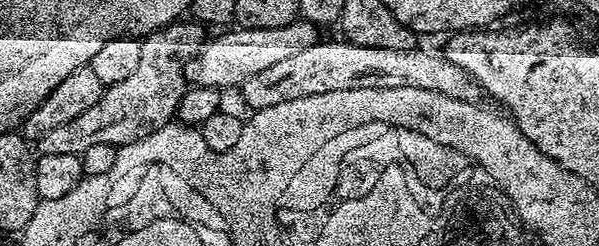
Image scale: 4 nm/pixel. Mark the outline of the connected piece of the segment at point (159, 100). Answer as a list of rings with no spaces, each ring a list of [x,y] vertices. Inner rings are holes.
[[[178,21],[169,23],[165,27],[153,31],[150,35],[141,39],[141,53],[136,69],[119,81],[119,85],[111,85],[105,88],[103,97],[99,97],[96,105],[91,105],[79,117],[67,121],[67,125],[59,125],[51,129],[51,133],[43,133],[43,137],[36,140],[35,147],[42,155],[47,153],[71,153],[72,155],[82,155],[91,149],[91,145],[112,145],[112,147],[125,147],[128,143],[143,141],[143,137],[151,137],[159,129],[163,129],[167,124],[174,122],[177,106],[183,97],[187,86],[185,80],[185,66],[192,64],[197,56],[201,54],[201,48],[207,42],[206,28],[196,21]]]

